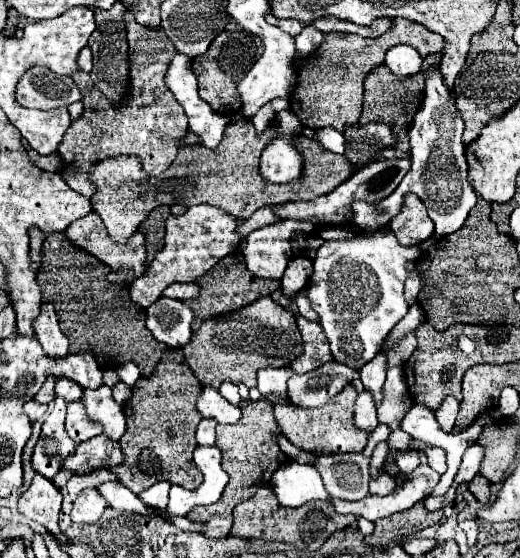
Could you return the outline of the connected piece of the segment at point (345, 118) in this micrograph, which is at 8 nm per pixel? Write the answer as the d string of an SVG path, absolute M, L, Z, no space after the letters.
M393 18L391 28L381 34L379 38L361 38L357 34L339 34L331 32L325 36L321 48L317 48L307 58L307 66L299 68L299 82L297 90L289 96L291 110L297 114L303 126L307 128L325 128L331 126L339 132L345 130L347 124L357 124L361 116L363 106L363 82L365 76L381 66L385 62L385 52L397 44L413 46L419 56L441 52L445 46L445 40L427 30L425 26L405 20L405 18Z

